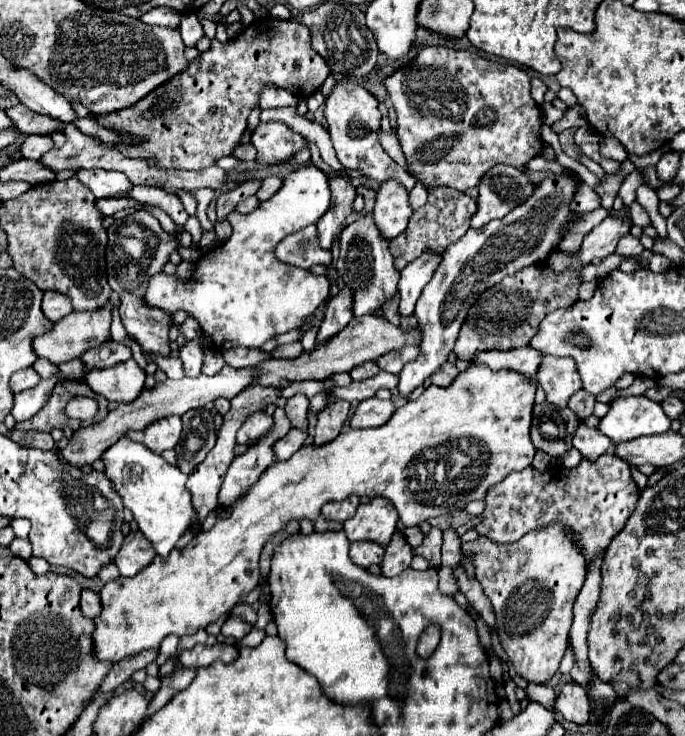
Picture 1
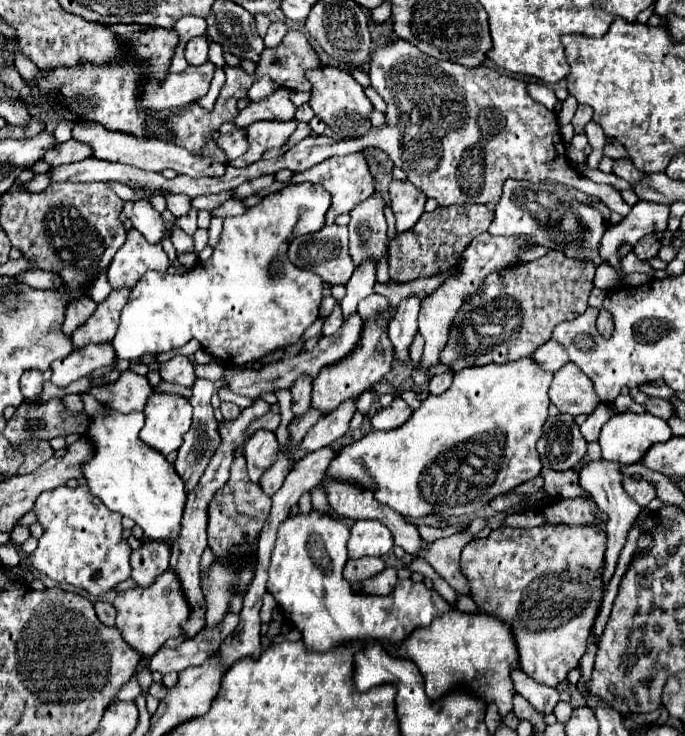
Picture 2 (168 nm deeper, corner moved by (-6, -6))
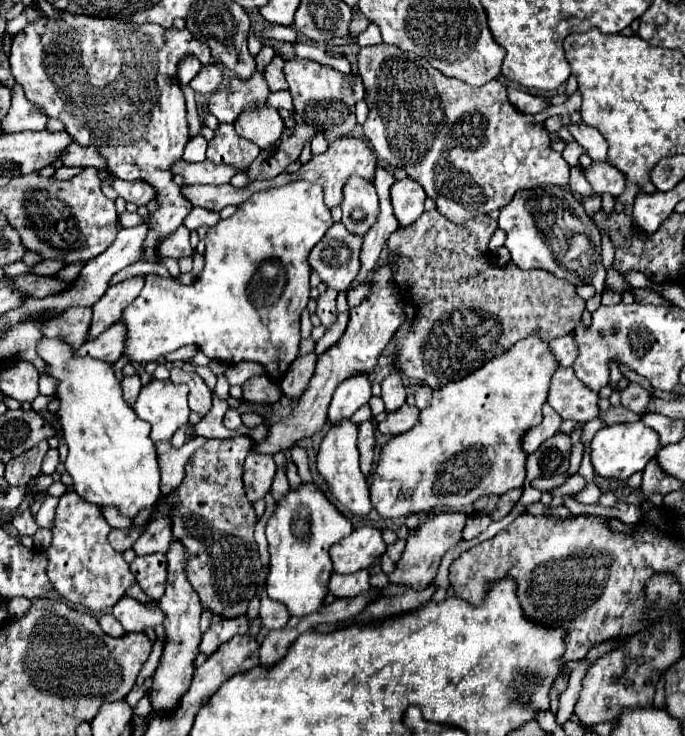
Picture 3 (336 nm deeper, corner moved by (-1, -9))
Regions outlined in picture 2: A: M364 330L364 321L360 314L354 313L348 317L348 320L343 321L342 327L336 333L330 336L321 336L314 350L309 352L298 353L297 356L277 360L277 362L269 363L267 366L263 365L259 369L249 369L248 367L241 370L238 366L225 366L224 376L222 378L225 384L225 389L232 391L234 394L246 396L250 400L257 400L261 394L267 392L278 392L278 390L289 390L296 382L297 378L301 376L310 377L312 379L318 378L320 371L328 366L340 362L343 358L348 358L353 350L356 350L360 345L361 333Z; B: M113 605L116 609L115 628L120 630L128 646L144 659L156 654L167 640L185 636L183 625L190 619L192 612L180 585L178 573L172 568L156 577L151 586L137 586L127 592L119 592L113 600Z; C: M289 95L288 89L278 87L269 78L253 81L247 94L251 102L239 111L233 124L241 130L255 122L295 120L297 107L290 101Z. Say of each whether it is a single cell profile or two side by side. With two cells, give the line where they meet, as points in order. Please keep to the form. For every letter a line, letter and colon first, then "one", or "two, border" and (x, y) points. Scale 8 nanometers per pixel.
A: one
B: one
C: two, border (279, 87), (262, 100), (251, 101)

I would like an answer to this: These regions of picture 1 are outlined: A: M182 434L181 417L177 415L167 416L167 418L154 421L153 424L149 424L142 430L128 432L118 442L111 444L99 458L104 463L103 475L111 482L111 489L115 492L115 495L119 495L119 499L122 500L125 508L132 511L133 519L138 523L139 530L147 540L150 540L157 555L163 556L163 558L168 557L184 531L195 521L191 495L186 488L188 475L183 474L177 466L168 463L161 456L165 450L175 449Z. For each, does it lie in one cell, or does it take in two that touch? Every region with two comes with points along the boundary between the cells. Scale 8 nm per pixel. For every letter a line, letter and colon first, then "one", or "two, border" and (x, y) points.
A: two, border (124, 435), (143, 444), (161, 454)

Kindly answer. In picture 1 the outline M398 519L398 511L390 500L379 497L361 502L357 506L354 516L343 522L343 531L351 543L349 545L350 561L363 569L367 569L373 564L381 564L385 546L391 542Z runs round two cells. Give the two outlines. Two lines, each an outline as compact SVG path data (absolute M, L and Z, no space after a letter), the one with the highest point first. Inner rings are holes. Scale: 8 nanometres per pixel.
M373 498L357 506L354 516L343 522L343 531L350 543L369 541L385 547L391 542L398 519L390 500Z
M369 541L353 542L349 545L349 558L356 566L367 569L373 564L381 564L385 547Z

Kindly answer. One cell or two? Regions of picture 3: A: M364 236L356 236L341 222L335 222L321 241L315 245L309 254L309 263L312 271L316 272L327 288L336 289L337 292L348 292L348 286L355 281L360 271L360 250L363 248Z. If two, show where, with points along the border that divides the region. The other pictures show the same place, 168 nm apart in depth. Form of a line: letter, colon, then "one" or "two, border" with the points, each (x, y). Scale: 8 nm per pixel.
A: one

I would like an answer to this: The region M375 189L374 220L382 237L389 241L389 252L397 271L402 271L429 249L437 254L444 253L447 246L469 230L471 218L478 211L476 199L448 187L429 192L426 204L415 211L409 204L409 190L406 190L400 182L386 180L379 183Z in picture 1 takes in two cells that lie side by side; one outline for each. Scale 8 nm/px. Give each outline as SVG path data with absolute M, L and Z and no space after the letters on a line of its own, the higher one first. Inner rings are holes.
M396 180L379 183L375 189L374 220L382 237L389 241L408 227L413 213L409 204L409 190Z
M448 187L429 192L426 204L419 210L413 211L406 230L389 240L389 252L397 271L402 271L404 267L429 249L437 254L444 253L447 246L453 244L458 240L458 237L462 237L463 233L469 230L471 218L477 211L477 200L464 192L455 191Z

